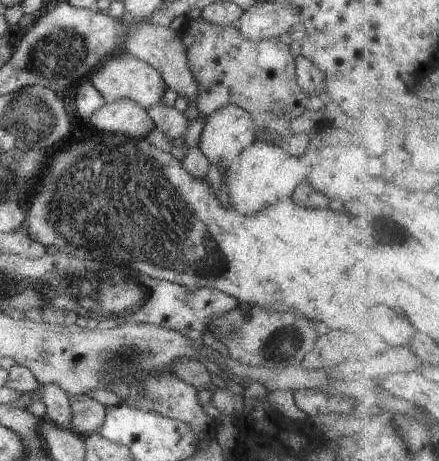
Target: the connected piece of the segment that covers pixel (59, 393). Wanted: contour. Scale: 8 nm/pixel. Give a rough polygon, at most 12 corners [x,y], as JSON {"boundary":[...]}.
{"boundary":[[42,384],[46,419],[69,428],[70,395],[58,384]]}

